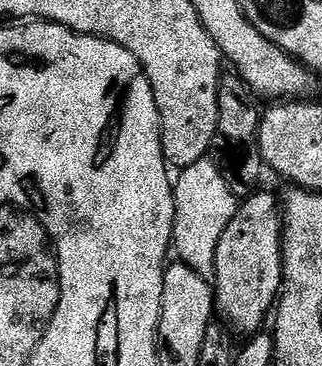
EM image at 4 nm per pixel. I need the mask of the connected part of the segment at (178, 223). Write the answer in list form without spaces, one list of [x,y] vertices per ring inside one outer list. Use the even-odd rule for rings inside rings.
[[[209,157],[200,159],[196,164],[181,167],[182,174],[173,183],[174,188],[174,236],[172,250],[177,261],[182,262],[200,277],[213,279],[216,268],[216,244],[228,228],[228,220],[236,216],[240,205],[239,195],[231,190],[224,180],[220,168]]]

